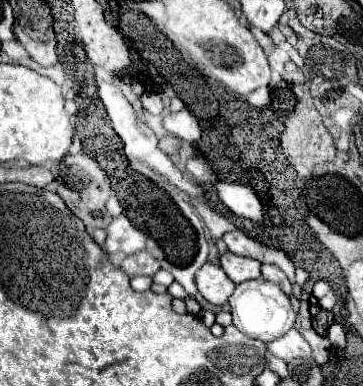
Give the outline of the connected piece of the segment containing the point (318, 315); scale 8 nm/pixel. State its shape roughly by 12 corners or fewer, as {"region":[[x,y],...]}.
{"region":[[310,299],[312,327],[316,333],[326,335],[334,323],[334,313],[324,311]]}

